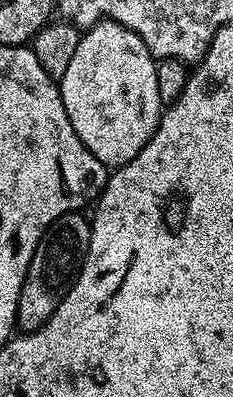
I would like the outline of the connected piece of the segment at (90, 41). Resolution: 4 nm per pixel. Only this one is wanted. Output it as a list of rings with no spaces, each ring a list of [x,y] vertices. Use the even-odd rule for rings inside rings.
[[[104,18],[98,24],[89,26],[81,34],[78,48],[74,51],[69,66],[66,67],[66,75],[62,75],[60,80],[58,80],[60,94],[62,95],[62,107],[66,107],[66,115],[70,119],[70,127],[74,127],[78,139],[82,139],[82,143],[90,151],[90,155],[94,155],[94,159],[101,161],[104,166],[119,167],[130,163],[130,159],[134,159],[134,155],[138,155],[138,151],[142,151],[142,147],[146,147],[146,143],[150,143],[154,131],[160,125],[162,104],[160,105],[160,77],[157,74],[156,65],[158,65],[156,58],[149,48],[146,47],[146,43],[142,41],[141,37],[136,32],[130,31],[129,28],[123,27],[117,21]]]

